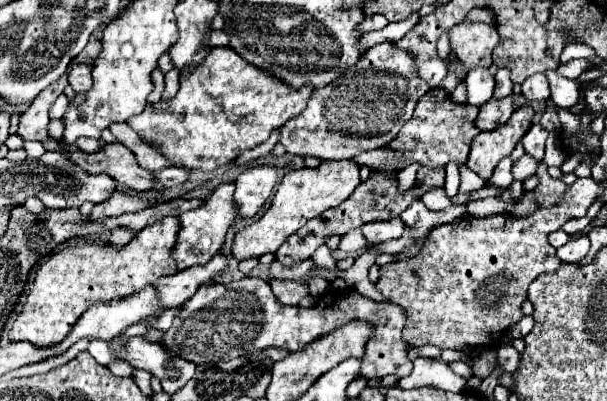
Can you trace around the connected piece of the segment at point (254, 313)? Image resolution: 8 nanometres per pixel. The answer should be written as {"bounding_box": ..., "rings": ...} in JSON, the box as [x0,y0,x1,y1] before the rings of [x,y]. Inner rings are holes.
{"bounding_box":[160,277,412,379],"rings":[[[244,277],[228,285],[214,283],[198,289],[198,293],[182,305],[182,311],[174,317],[172,327],[160,339],[160,345],[194,365],[228,361],[232,357],[248,355],[254,349],[282,347],[286,351],[302,351],[318,337],[346,325],[348,321],[368,321],[374,327],[366,343],[362,357],[360,377],[380,379],[384,375],[396,375],[398,379],[412,373],[412,361],[406,355],[406,343],[402,343],[402,329],[406,325],[404,311],[394,303],[376,303],[366,299],[354,289],[348,289],[348,297],[340,293],[326,295],[326,305],[304,309],[300,305],[280,305],[264,279]],[[260,327],[270,327],[268,333],[260,333]]]}

